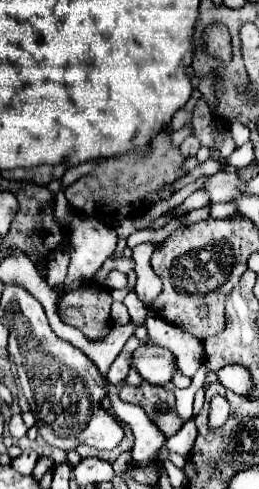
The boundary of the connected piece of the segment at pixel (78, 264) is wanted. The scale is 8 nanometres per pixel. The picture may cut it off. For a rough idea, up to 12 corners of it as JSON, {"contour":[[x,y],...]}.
{"contour":[[71,223],[71,263],[59,297],[89,283],[117,247],[111,225]]}

